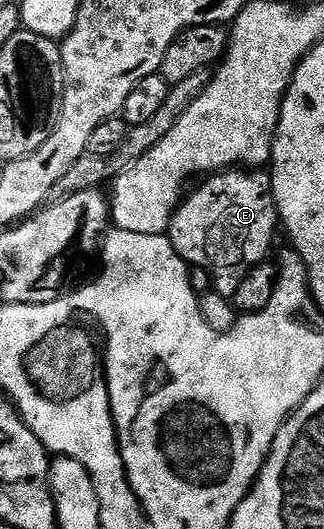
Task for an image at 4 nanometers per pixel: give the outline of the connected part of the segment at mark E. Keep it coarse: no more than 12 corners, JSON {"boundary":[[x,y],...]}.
{"boundary":[[233,167],[181,200],[166,236],[232,299],[269,260],[272,178]]}

